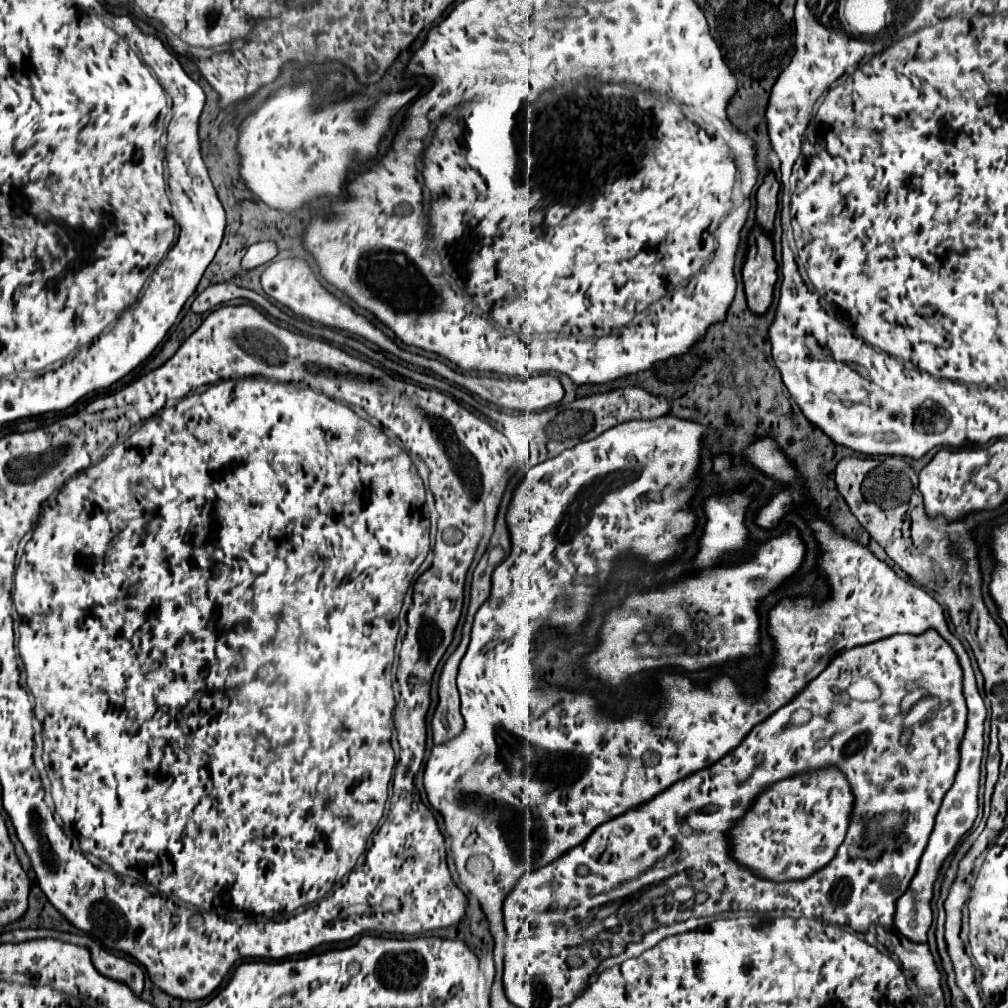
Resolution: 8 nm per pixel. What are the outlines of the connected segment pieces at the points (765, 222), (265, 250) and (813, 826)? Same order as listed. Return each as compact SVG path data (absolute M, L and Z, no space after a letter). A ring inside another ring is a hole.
M768 172L756 192L756 220L766 232L770 232L774 224L774 214L778 206L778 190L780 190L780 184L774 178L774 172Z
M258 242L258 244L252 244L246 250L246 254L244 254L240 264L242 264L244 270L252 270L256 266L268 264L276 256L276 252L278 252L278 248L276 248L274 242Z
M838 770L786 778L760 794L744 816L744 822L736 826L732 832L732 856L750 866L760 878L776 882L806 878L834 858L846 835L852 802L852 790Z

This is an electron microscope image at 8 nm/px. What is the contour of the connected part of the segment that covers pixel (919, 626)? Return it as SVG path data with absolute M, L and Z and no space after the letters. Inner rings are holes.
M674 416L618 424L600 434L600 438L580 442L546 462L532 466L514 490L514 496L508 504L506 524L512 550L492 574L490 598L474 616L470 644L456 676L464 730L448 742L434 744L424 768L424 786L428 800L444 816L446 830L452 838L456 870L468 892L472 892L482 904L482 910L488 918L488 928L494 936L494 956L498 960L504 956L502 902L520 874L546 866L552 862L552 858L564 854L564 850L570 850L572 846L584 842L584 838L588 838L588 834L598 824L624 814L632 806L646 802L674 782L686 778L696 770L702 770L704 766L728 754L756 724L772 716L796 694L800 694L806 684L812 682L838 652L854 646L864 646L892 634L922 634L924 630L934 628L944 640L948 640L950 646L954 646L954 652L958 654L960 666L964 670L964 696L968 704L968 730L960 748L960 770L952 788L942 800L916 876L912 878L904 896L896 902L894 924L908 940L926 942L926 932L932 924L930 902L934 896L934 882L938 878L938 872L948 854L956 848L960 838L972 828L976 820L986 706L978 692L968 652L964 650L962 642L948 630L942 606L928 592L924 592L924 588L896 576L894 570L878 560L870 550L836 534L830 524L816 518L814 510L808 508L804 510L804 518L810 520L810 526L816 532L816 540L822 546L820 572L828 578L832 596L824 602L814 602L810 598L782 600L770 610L768 632L776 642L774 662L778 670L770 670L764 696L740 696L740 688L728 676L716 676L704 690L692 686L688 678L682 678L678 674L660 674L658 682L664 688L664 698L656 704L656 712L652 716L636 714L626 720L612 720L598 710L590 694L556 690L540 684L534 678L532 640L536 630L540 626L556 626L566 632L576 632L578 624L586 620L594 594L600 592L600 588L606 584L614 558L632 552L652 564L658 564L672 560L682 552L682 540L692 532L696 522L696 516L690 512L688 502L692 498L692 492L698 488L694 476L698 472L702 434L704 428L700 424ZM646 494L656 494L658 500L648 500ZM472 856L484 856L488 864L484 862L478 868L468 870L468 860Z

